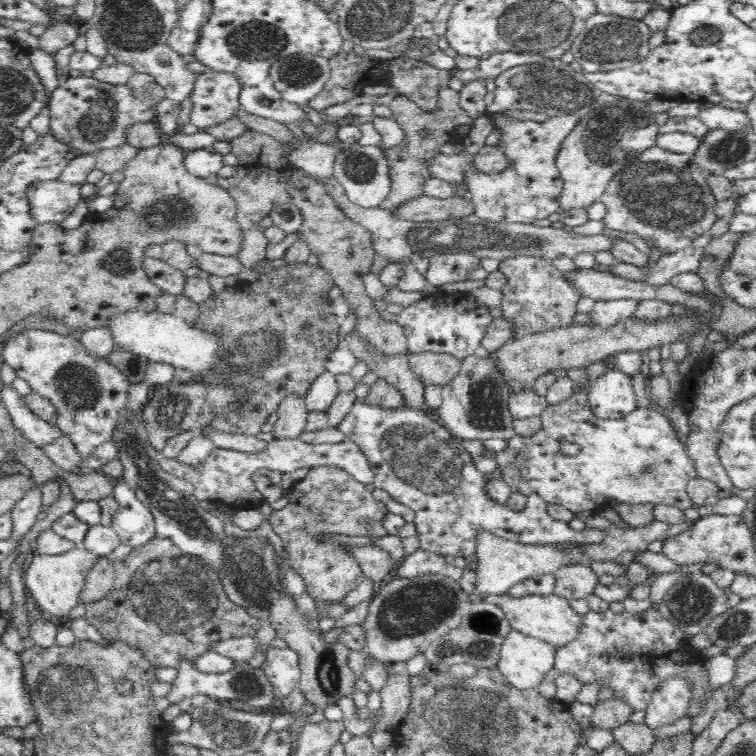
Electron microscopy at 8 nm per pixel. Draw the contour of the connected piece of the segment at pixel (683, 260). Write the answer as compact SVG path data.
M709 233L699 236L682 250L663 254L640 280L650 286L664 286L671 276L679 272L697 272L706 246L712 240Z

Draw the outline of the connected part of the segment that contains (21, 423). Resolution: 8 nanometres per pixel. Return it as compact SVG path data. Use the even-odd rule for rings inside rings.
M3 386L1 399L12 415L13 423L28 440L36 443L36 446L40 447L58 435L62 435L61 430L53 423L40 420L35 414L32 414L32 411L21 402L21 396L16 393L16 389L11 386Z

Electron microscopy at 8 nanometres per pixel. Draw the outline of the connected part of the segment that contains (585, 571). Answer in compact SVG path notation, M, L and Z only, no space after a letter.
M584 562L562 566L553 575L556 579L554 595L566 598L569 602L593 594L599 584L598 574Z

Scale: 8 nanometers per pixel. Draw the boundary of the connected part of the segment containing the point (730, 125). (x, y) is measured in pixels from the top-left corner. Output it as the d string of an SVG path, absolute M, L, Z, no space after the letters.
M713 104L703 105L699 118L709 130L720 128L726 131L736 131L750 126L750 119L746 112Z

